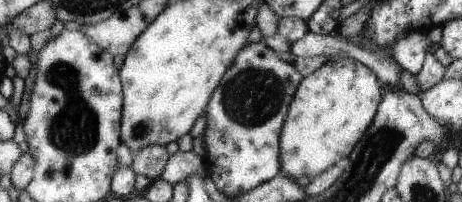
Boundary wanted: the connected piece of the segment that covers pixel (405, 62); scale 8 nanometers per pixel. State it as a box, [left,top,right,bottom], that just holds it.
[390,31,431,74]

